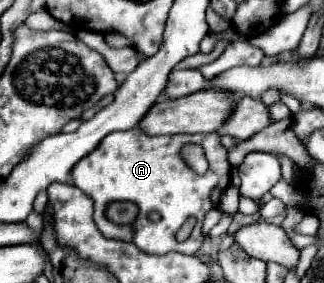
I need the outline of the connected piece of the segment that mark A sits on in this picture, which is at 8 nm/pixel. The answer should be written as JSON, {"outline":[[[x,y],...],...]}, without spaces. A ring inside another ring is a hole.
{"outline":[[[139,127],[137,129],[129,129],[129,131],[115,131],[115,133],[109,133],[97,149],[93,149],[85,159],[81,159],[75,167],[73,167],[73,183],[93,199],[95,203],[95,225],[97,229],[109,237],[109,239],[119,239],[119,241],[131,241],[135,243],[139,249],[143,249],[145,253],[167,253],[167,251],[179,251],[179,253],[185,253],[185,255],[195,255],[201,245],[203,245],[203,233],[201,233],[201,223],[203,223],[203,217],[209,209],[215,209],[219,205],[219,197],[221,193],[229,187],[229,181],[231,181],[231,165],[227,161],[227,149],[221,145],[219,141],[219,135],[217,133],[207,133],[207,135],[161,135],[161,137],[151,137],[151,135],[145,135]],[[185,143],[201,143],[201,147],[205,149],[205,155],[207,155],[207,161],[209,161],[209,171],[205,175],[197,175],[195,171],[191,171],[179,151]],[[111,201],[133,201],[137,203],[139,207],[139,215],[137,219],[131,223],[131,225],[125,225],[121,229],[121,225],[115,225],[111,223],[107,217],[105,217],[105,209]],[[151,211],[157,211],[161,215],[161,219],[157,223],[149,221],[147,215]],[[187,217],[195,217],[197,219],[197,225],[191,233],[191,237],[185,241],[185,243],[177,243],[175,241],[175,233],[179,231],[179,227],[185,223]]]}

